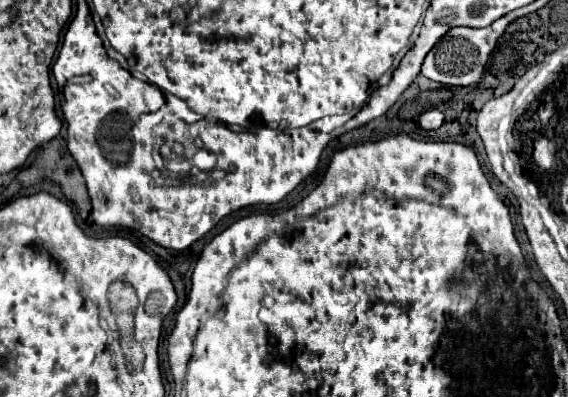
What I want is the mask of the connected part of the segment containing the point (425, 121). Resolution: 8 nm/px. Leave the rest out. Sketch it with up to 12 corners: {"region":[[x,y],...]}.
{"region":[[426,110],[418,118],[422,130],[436,130],[444,122],[440,110]]}

